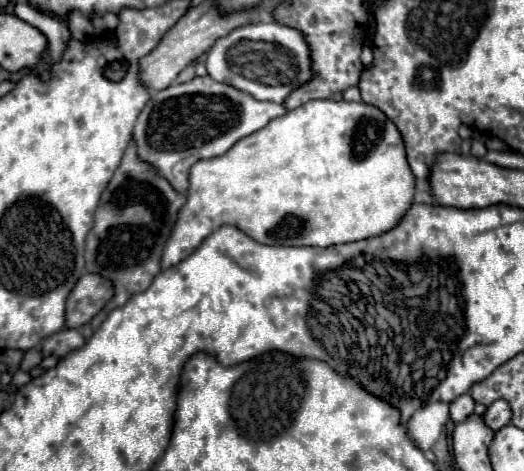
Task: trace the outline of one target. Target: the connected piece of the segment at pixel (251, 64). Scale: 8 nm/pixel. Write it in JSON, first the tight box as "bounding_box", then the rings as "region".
{"bounding_box":[207,22,313,104],"region":[[[257,22],[235,28],[207,52],[207,72],[213,80],[231,84],[259,100],[283,104],[285,98],[313,78],[311,48],[301,30],[281,22]]]}

